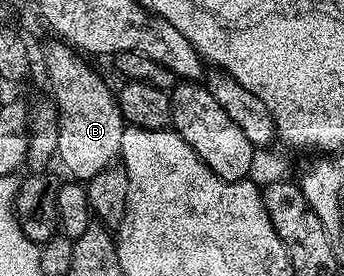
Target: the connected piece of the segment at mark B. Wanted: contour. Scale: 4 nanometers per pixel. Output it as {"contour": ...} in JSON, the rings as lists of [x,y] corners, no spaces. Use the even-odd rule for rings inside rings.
{"contour":[[[62,41],[55,43],[47,50],[45,63],[46,81],[51,81],[51,94],[55,109],[59,111],[59,135],[57,136],[57,158],[63,161],[70,177],[75,180],[86,180],[97,176],[97,172],[107,169],[120,157],[119,145],[125,129],[123,113],[119,111],[119,103],[113,90],[107,87],[107,82],[91,66],[82,62],[84,59],[72,47]]]}

